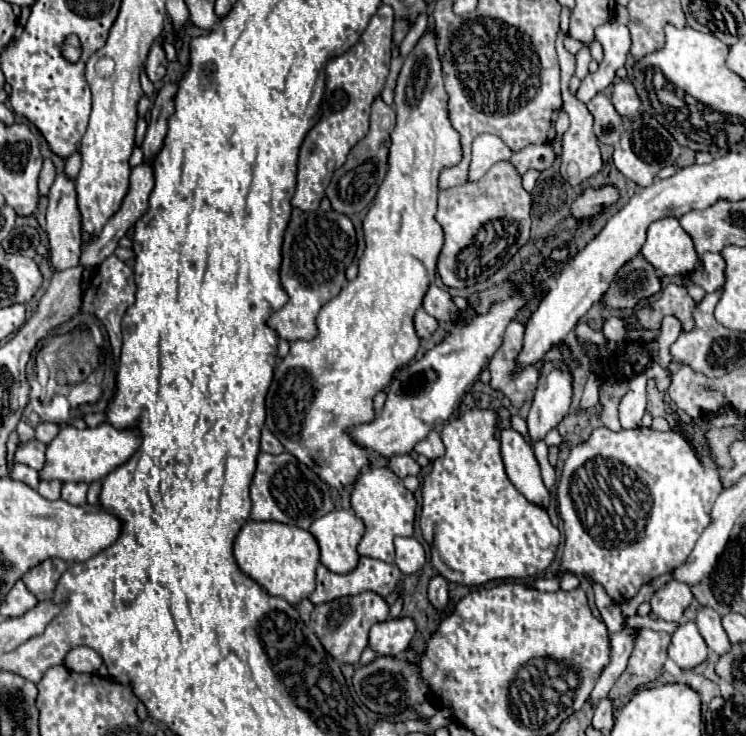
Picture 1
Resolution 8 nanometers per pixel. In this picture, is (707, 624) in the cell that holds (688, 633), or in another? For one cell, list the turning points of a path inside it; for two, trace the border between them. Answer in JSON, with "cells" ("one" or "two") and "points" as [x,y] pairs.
{"cells":"two","points":[[693,619],[711,654]]}

